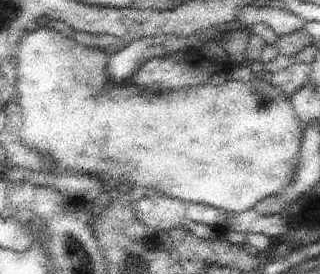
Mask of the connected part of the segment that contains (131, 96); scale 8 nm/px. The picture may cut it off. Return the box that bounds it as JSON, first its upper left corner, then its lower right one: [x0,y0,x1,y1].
[16,26,304,213]

